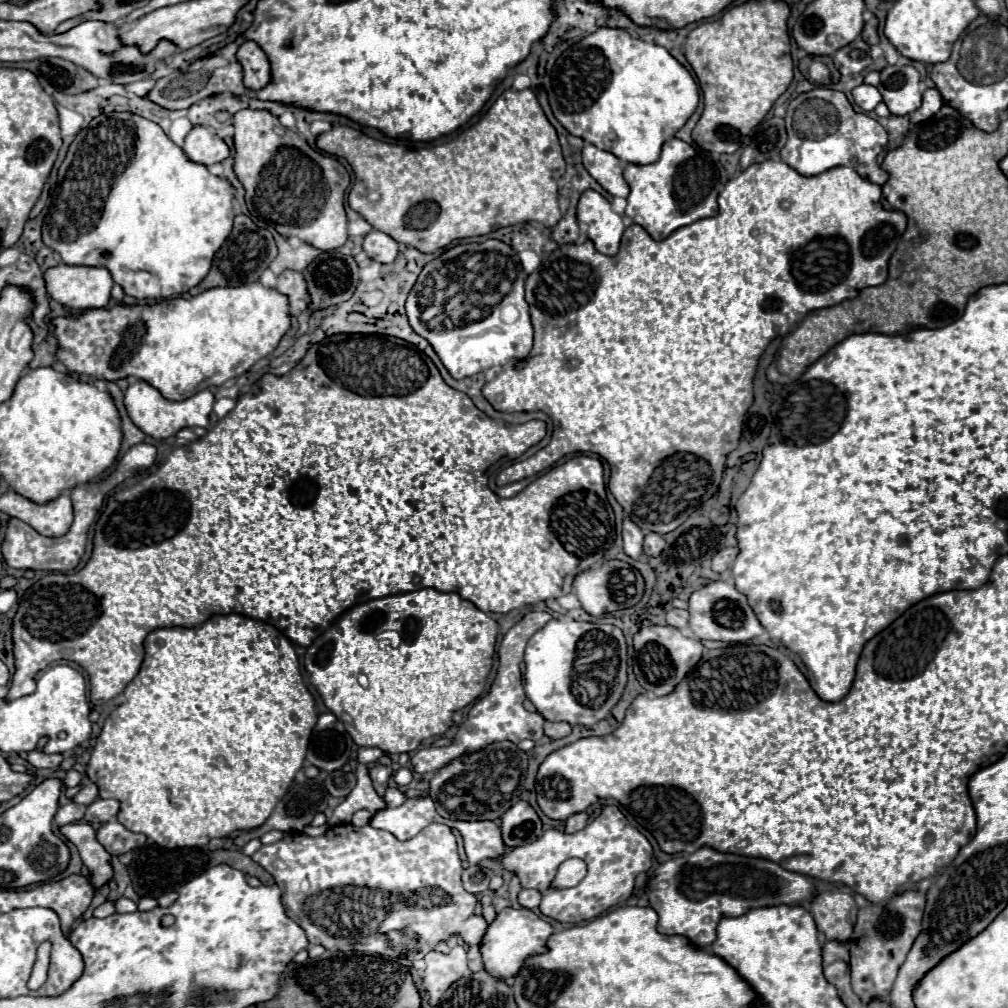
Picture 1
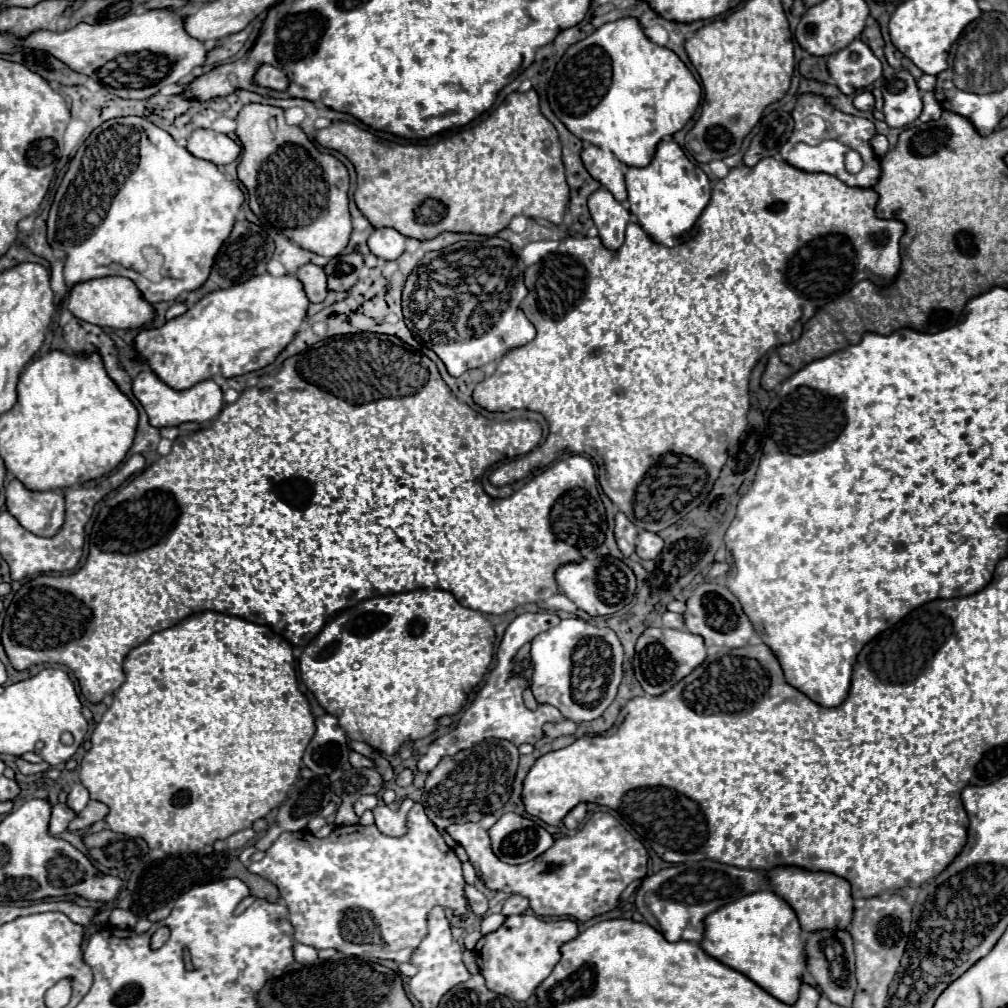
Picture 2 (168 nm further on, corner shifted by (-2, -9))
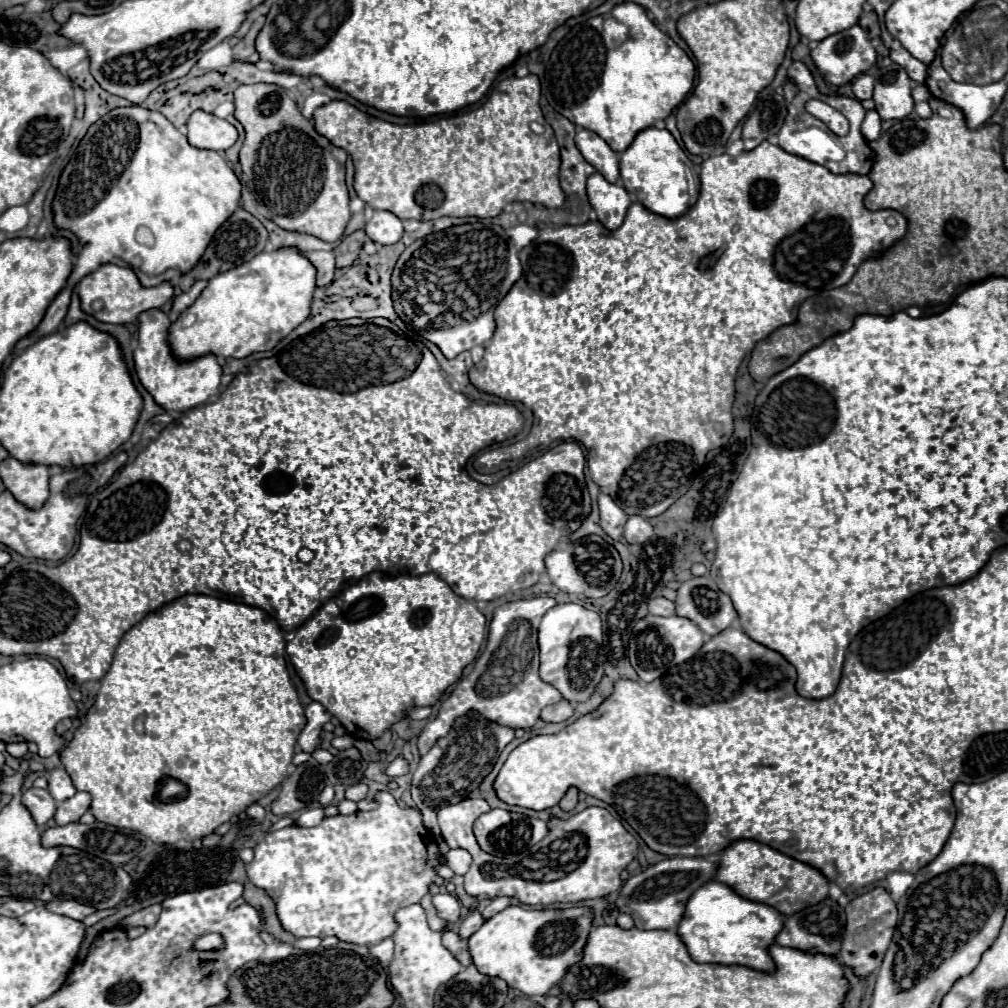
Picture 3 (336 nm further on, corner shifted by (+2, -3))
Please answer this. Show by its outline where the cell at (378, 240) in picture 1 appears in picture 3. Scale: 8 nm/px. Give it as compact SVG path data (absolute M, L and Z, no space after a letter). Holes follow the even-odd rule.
M374 211L372 219L364 227L366 235L378 245L394 245L402 239L402 221L390 211Z

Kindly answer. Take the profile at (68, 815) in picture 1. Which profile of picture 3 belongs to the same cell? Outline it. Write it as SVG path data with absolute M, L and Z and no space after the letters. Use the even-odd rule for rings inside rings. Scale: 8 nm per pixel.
M36 787L22 793L22 803L28 807L28 811L32 813L34 821L40 829L44 829L48 825L48 821L54 819L54 813L58 807L46 789L36 789Z

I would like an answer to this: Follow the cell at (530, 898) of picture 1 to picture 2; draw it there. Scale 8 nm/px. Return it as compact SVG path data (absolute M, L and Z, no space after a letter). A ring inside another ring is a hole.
M510 895L504 905L502 905L502 915L514 915L514 913L524 913L528 909L528 899L522 895Z

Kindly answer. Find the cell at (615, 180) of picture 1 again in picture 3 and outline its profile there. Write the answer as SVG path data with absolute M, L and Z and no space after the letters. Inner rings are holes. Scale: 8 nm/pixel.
M580 129L576 133L576 147L584 155L584 159L608 181L618 183L620 169L618 169L618 153L608 147L604 139L600 139L596 133Z

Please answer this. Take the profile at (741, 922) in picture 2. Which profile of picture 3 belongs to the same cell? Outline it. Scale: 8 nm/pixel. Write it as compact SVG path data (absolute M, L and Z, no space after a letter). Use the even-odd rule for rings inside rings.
M710 881L700 887L686 903L686 913L678 925L678 935L688 947L688 953L698 963L744 965L756 971L774 973L776 965L770 957L770 947L784 927L784 917L770 905L744 899L730 885Z

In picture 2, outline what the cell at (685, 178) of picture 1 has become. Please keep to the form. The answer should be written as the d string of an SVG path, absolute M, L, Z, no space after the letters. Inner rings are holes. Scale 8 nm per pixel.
M662 139L658 143L656 153L646 167L628 167L626 189L630 213L656 243L666 247L680 245L694 233L696 221L708 205L712 193L706 173L690 161L672 139Z

